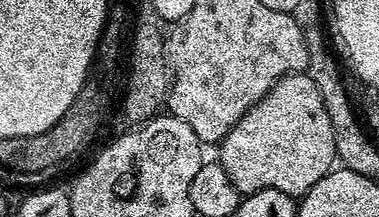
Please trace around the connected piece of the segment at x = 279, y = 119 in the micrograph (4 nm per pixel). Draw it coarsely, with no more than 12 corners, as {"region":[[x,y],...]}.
{"region":[[283,75],[220,140],[241,196],[303,197],[337,162],[318,85]]}

